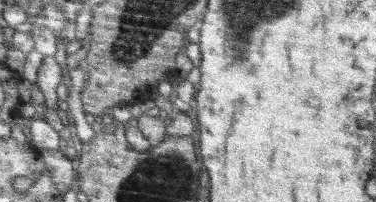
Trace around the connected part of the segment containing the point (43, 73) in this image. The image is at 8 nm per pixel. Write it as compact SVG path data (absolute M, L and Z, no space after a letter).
M44 56L44 60L38 69L36 81L36 86L45 97L44 120L61 133L64 131L64 125L61 123L56 109L58 109L57 89L62 83L62 73L63 71L54 56Z

